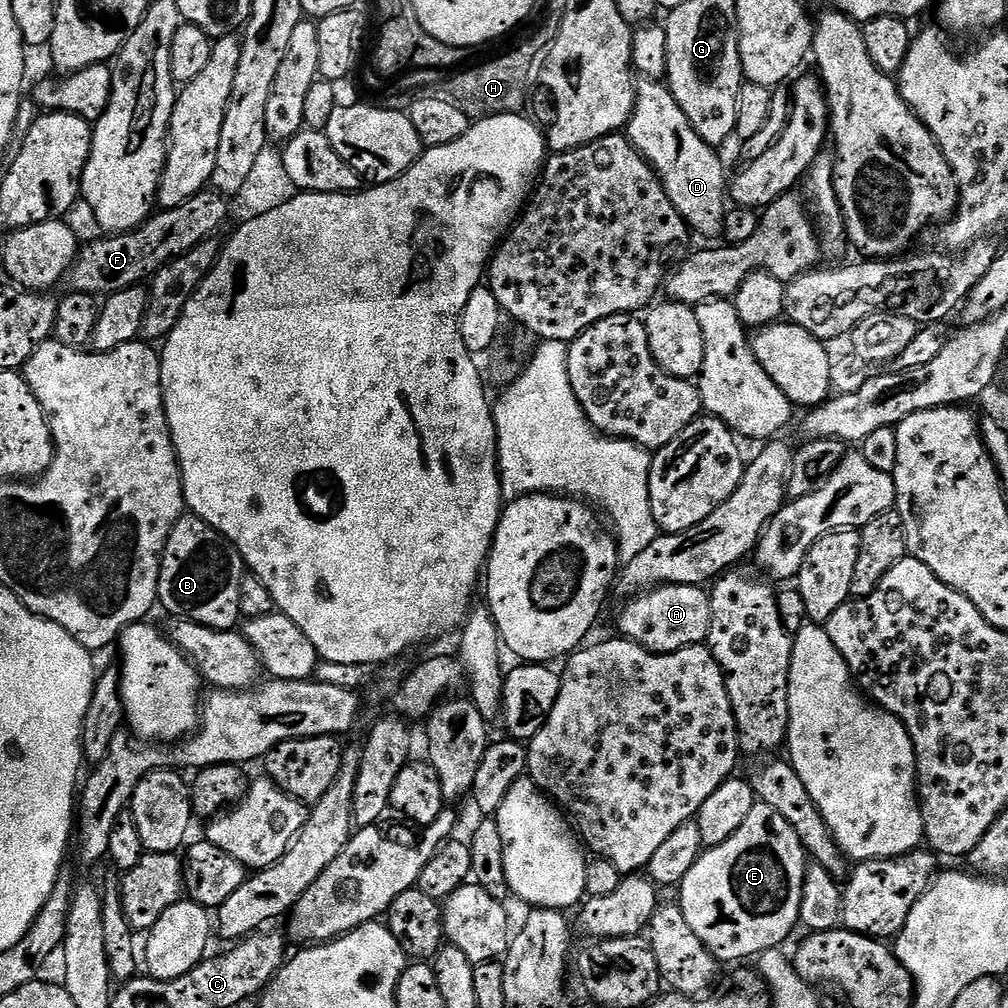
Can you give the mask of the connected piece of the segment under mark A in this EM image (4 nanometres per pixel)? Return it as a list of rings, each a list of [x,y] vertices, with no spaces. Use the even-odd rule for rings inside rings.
[[[662,584],[659,588],[644,590],[620,612],[619,635],[626,640],[633,640],[651,652],[677,652],[695,644],[704,644],[708,638],[710,622],[712,621],[712,597],[699,584]]]

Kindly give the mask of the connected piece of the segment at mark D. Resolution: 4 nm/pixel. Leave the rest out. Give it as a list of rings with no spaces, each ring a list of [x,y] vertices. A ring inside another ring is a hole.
[[[641,79],[636,85],[636,105],[626,125],[629,144],[656,170],[670,202],[698,237],[717,236],[724,230],[726,193],[730,180],[724,177],[724,164],[713,145],[705,142],[682,114],[682,106],[659,80]],[[725,200],[725,204],[724,204]]]

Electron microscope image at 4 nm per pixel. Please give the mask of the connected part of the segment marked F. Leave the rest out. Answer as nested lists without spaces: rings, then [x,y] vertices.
[[[205,190],[182,206],[157,211],[132,232],[101,235],[101,240],[79,249],[70,273],[71,291],[111,294],[143,285],[174,258],[194,250],[204,240],[213,239],[229,216],[229,201],[215,190]]]

